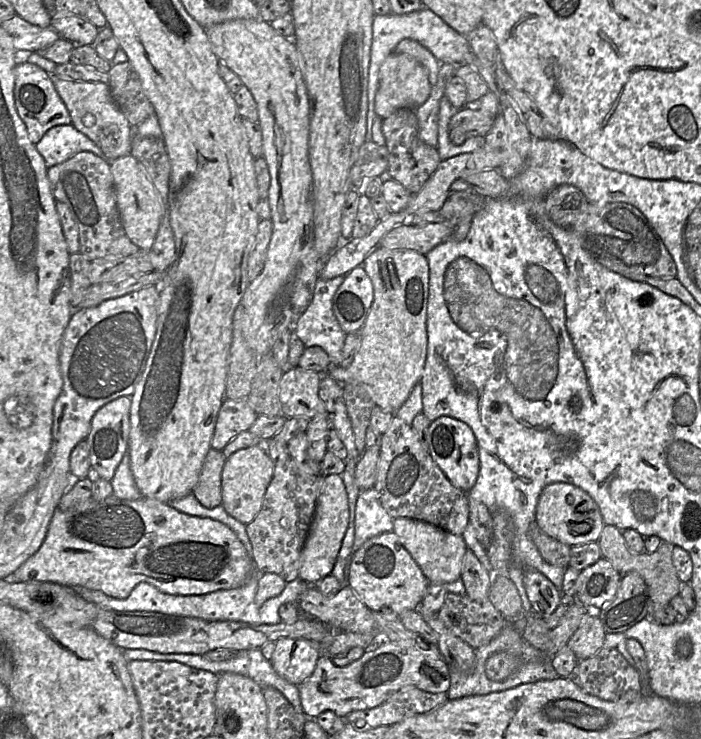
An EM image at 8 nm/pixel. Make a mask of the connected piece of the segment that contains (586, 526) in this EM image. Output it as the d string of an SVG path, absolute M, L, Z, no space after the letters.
M563 482L551 483L542 490L536 506L535 525L568 546L597 542L606 526L593 498L581 488Z

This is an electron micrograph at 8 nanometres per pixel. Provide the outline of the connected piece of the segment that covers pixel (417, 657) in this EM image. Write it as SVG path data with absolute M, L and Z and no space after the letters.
M379 639L378 643L368 649L361 658L347 666L336 666L331 658L320 656L312 675L297 687L304 714L314 719L325 711L332 711L345 718L353 711L377 707L392 694L407 686L415 686L430 693L447 693L450 684L450 669L439 652L426 652L417 647L401 646L396 642Z

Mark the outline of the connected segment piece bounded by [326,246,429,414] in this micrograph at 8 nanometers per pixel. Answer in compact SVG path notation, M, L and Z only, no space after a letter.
M378 246L368 255L362 267L372 281L374 299L367 319L359 331L359 350L348 367L332 366L326 373L342 384L359 382L366 385L376 406L395 414L420 382L426 362L429 265L426 256L417 251L387 250Z

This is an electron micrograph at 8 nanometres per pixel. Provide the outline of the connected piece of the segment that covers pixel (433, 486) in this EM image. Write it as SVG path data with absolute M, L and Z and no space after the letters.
M394 416L388 430L381 435L377 480L374 489L379 494L382 506L393 519L405 517L420 520L456 535L461 535L469 524L467 492L455 487L450 482L412 427L396 416Z

